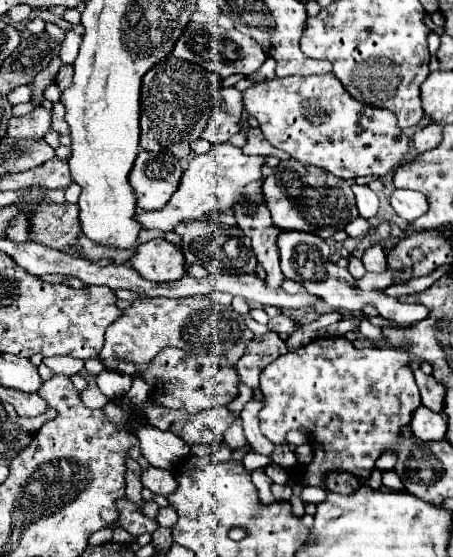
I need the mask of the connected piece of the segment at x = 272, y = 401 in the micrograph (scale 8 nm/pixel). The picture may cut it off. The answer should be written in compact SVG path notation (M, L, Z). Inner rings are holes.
M322 336L310 344L276 358L260 374L260 390L264 394L264 408L260 410L260 430L272 444L284 444L286 432L302 430L310 434L314 450L312 464L304 468L300 480L306 486L324 488L324 472L346 470L358 478L368 478L374 470L374 462L384 452L394 452L398 462L412 450L416 438L402 438L402 428L410 426L412 412L422 404L420 390L410 370L410 354L396 348L356 348L342 336Z

